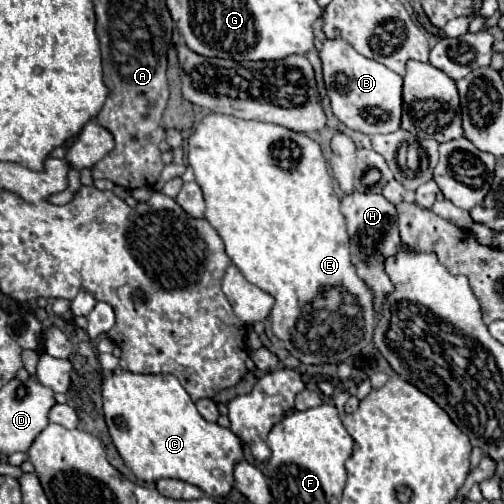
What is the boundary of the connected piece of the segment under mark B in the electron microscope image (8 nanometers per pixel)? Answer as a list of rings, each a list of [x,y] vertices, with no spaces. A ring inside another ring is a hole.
[[[326,40],[320,48],[324,66],[324,84],[332,100],[334,116],[352,130],[362,134],[390,134],[400,128],[402,118],[402,76],[388,70],[384,64],[356,54],[348,42]]]

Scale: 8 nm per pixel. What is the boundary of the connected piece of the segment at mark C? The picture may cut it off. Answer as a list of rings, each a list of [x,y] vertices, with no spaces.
[[[128,370],[106,374],[102,380],[102,412],[108,424],[112,442],[122,456],[124,464],[134,472],[138,480],[156,482],[160,478],[178,478],[198,486],[210,498],[224,498],[234,484],[234,464],[242,460],[242,442],[228,428],[206,422],[188,392],[172,374],[134,374]]]

